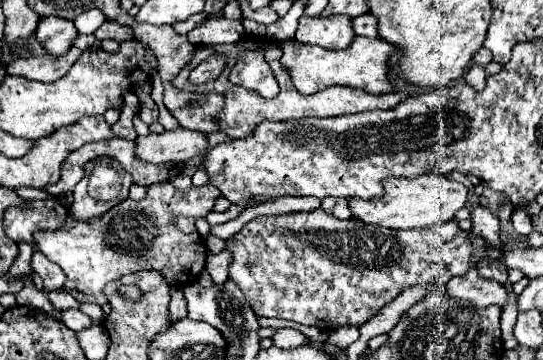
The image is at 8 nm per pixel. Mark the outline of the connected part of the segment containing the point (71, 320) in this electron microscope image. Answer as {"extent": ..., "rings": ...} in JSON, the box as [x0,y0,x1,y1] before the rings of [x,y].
{"extent":[61,310,93,332],"rings":[[[65,310],[61,312],[61,320],[73,330],[73,332],[81,332],[93,326],[93,320],[81,312],[81,310]]]}

